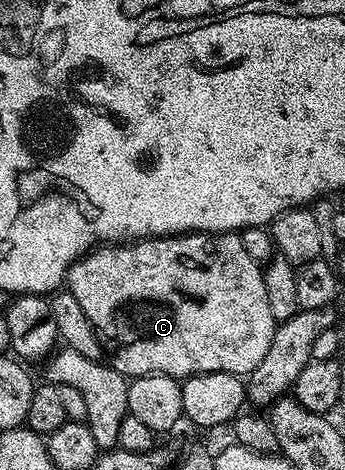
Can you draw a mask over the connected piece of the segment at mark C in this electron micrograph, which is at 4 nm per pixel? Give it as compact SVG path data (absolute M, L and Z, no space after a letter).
M231 231L228 233L180 233L172 237L147 237L145 239L134 239L129 243L106 243L101 247L95 248L93 251L87 252L85 255L78 258L71 266L69 273L66 274L65 284L68 286L68 291L72 295L76 295L80 307L84 307L84 315L88 315L88 319L94 324L94 329L98 333L98 340L101 341L103 350L114 352L112 364L117 373L123 373L126 378L139 377L145 373L163 373L169 377L185 379L194 373L237 373L239 375L249 375L251 371L258 366L260 359L264 359L264 351L268 351L268 343L272 343L272 335L276 328L276 322L272 315L271 309L268 308L268 291L264 291L264 279L262 278L263 266L259 262L254 261L251 256L244 251L244 246L241 242L239 234Z

